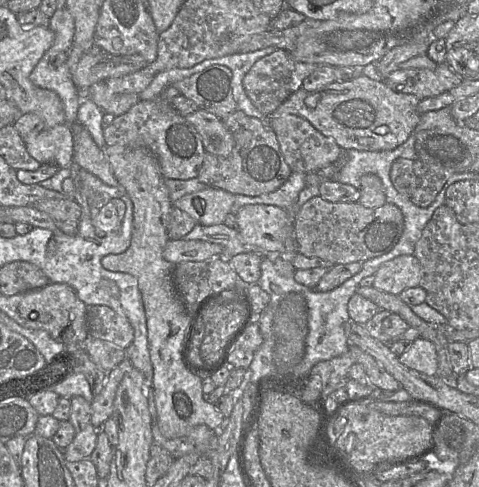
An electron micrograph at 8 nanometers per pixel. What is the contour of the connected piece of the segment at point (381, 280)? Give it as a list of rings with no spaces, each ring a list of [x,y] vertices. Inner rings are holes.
[[[401,255],[384,262],[374,274],[372,287],[399,295],[403,290],[419,286],[421,268],[414,255]]]

